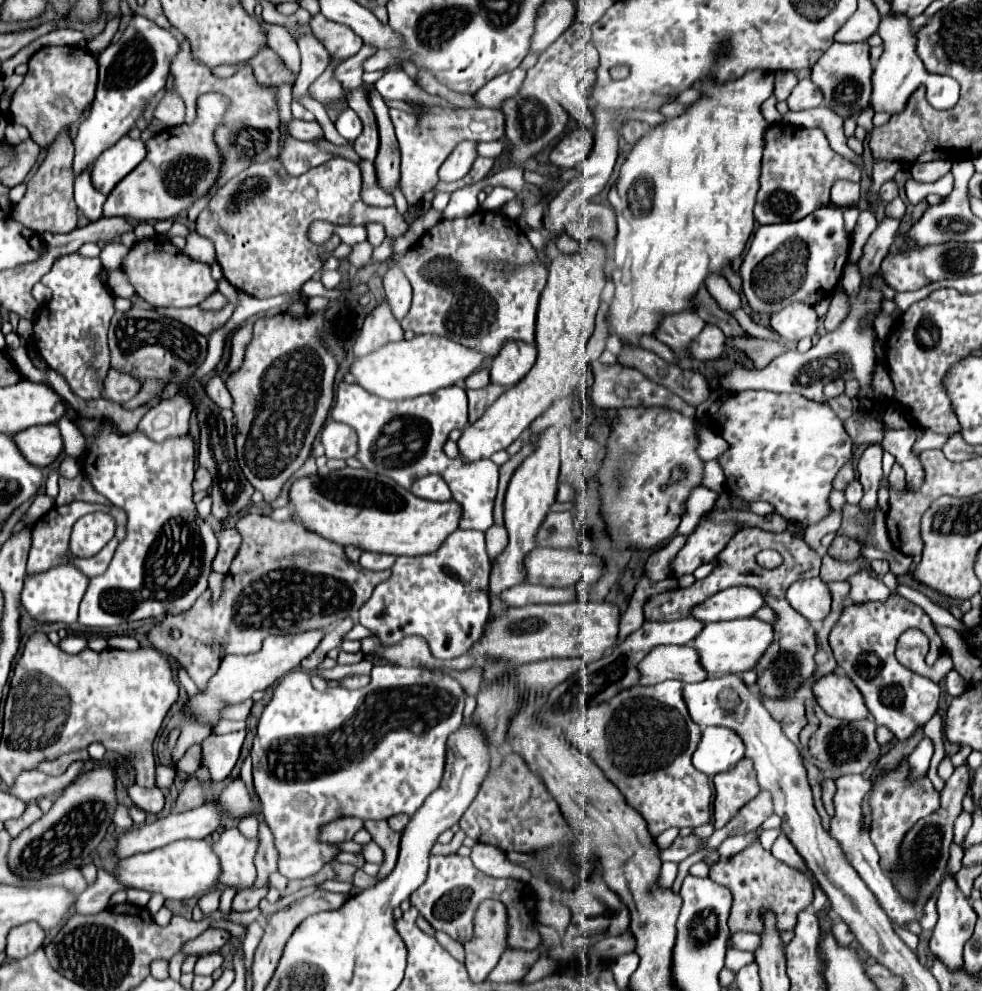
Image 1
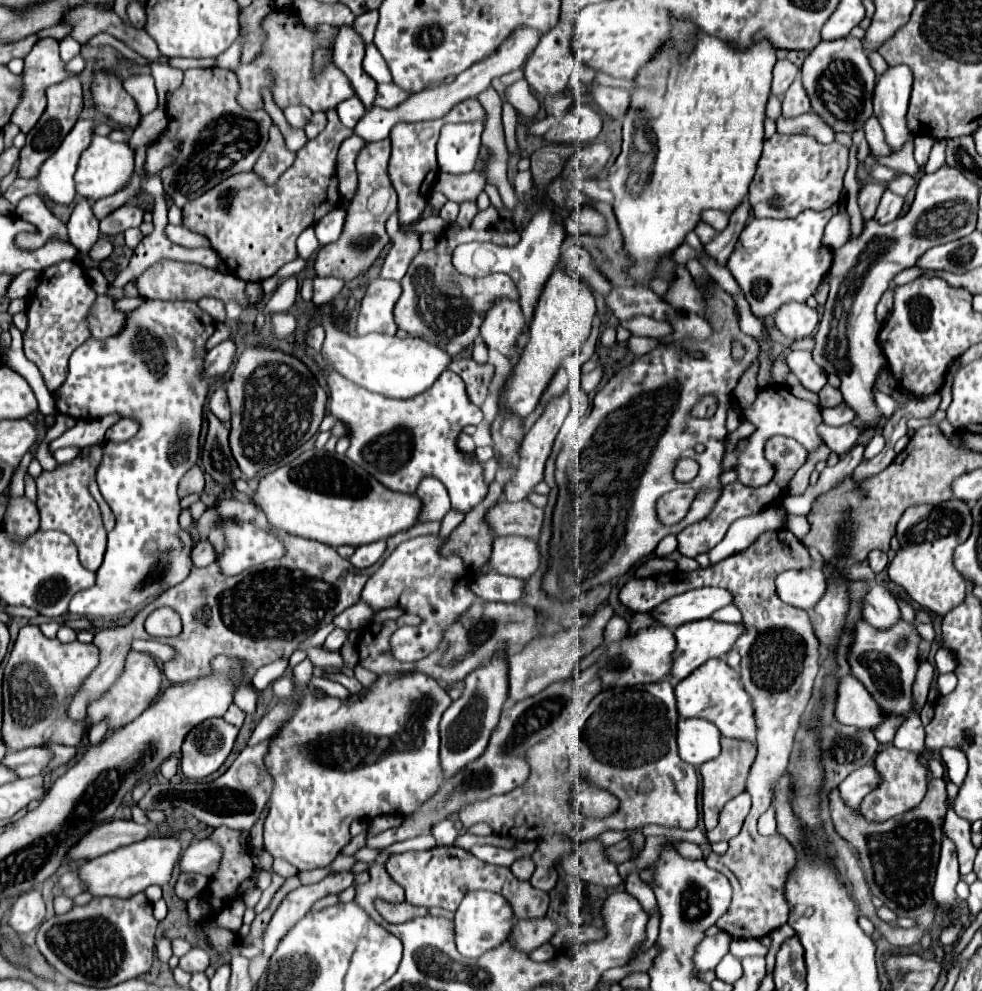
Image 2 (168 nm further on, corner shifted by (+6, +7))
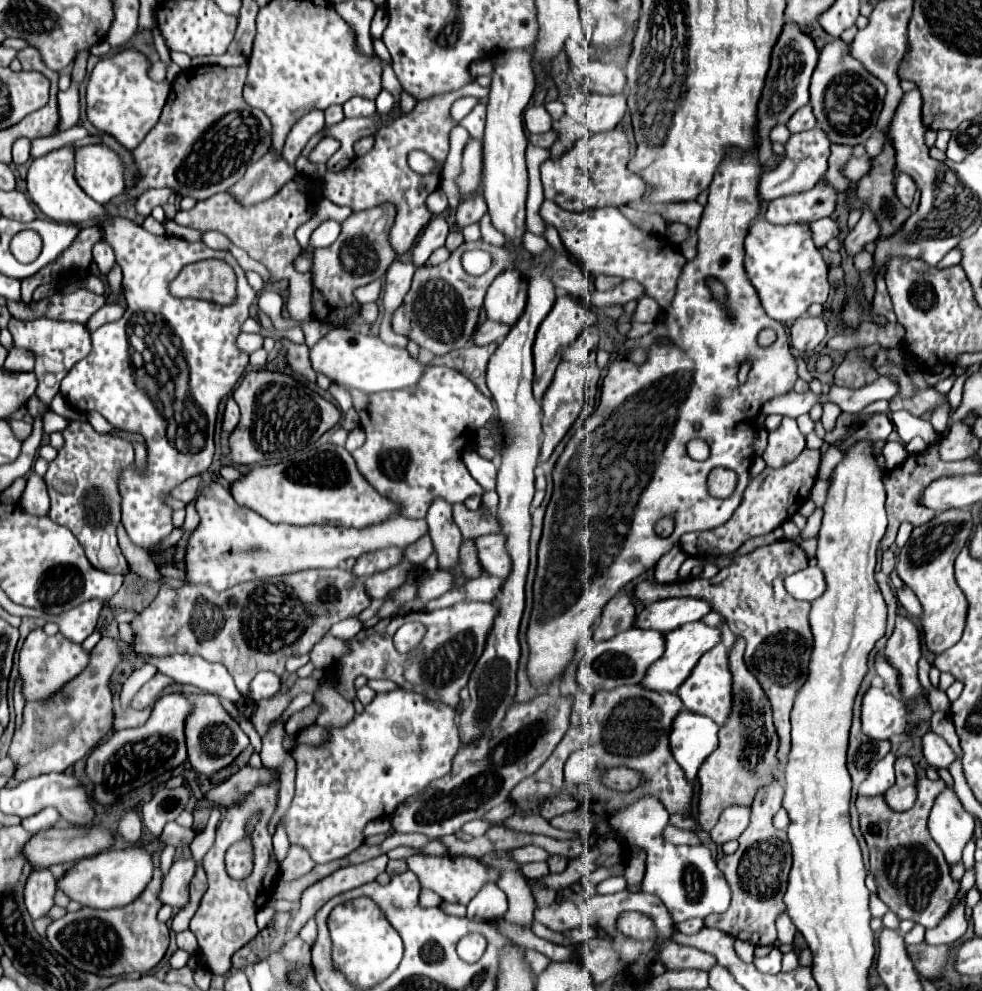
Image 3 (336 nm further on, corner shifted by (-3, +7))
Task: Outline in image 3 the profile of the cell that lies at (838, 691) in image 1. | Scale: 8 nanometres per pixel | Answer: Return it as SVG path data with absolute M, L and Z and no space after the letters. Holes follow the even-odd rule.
M871 686L861 704L861 728L873 740L889 740L907 728L907 710L901 700L883 688Z

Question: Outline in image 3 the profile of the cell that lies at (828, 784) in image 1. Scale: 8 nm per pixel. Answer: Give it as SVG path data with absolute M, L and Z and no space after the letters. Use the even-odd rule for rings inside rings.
M921 776L917 782L917 802L907 812L893 812L887 808L883 796L857 798L857 812L861 834L871 850L871 874L875 876L879 898L901 918L921 924L925 928L935 928L951 906L959 884L951 878L949 866L937 842L927 830L927 818L931 806L945 788L943 780L929 780Z

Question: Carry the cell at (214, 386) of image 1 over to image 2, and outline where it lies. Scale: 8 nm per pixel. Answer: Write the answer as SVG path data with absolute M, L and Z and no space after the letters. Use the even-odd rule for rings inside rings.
M218 386L210 396L210 410L220 422L230 422L230 406L224 386Z

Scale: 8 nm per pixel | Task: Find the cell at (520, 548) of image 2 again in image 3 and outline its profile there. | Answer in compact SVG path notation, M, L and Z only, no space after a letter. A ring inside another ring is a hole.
M487 534L475 538L477 550L479 550L479 562L483 566L483 572L499 578L507 578L511 574L511 556L505 548L505 536L499 534Z

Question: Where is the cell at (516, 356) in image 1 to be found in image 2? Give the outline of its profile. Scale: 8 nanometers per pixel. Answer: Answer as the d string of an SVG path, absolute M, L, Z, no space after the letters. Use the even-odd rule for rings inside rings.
M498 298L494 306L486 310L480 336L488 348L496 348L506 358L514 358L518 354L518 338L522 336L524 326L520 304L510 298Z

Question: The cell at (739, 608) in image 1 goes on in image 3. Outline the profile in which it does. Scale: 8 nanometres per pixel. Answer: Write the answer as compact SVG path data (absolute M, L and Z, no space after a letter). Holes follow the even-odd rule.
M667 598L643 608L637 618L639 628L671 632L687 622L701 620L711 612L711 604L701 598Z

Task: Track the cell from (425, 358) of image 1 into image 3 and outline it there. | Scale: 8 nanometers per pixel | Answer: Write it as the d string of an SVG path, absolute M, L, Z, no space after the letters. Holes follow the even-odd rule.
M333 328L319 344L315 344L315 348L311 348L311 364L315 372L323 372L331 382L347 384L369 394L415 386L427 368L427 364L411 356L407 348L385 344L377 336L361 334L349 328Z

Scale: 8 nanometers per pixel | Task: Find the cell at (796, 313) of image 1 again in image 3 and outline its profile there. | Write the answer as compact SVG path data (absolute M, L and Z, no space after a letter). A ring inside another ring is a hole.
M809 314L799 316L793 322L793 326L791 326L789 332L791 332L791 344L799 352L811 352L811 350L815 350L821 344L821 340L825 338L825 334L827 334L823 318L809 316Z

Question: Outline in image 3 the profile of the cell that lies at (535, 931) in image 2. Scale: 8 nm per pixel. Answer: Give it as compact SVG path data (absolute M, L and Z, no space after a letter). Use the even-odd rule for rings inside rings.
M555 902L547 908L537 908L535 922L547 926L553 932L565 932L571 928L577 928L581 922L581 916L573 902Z

